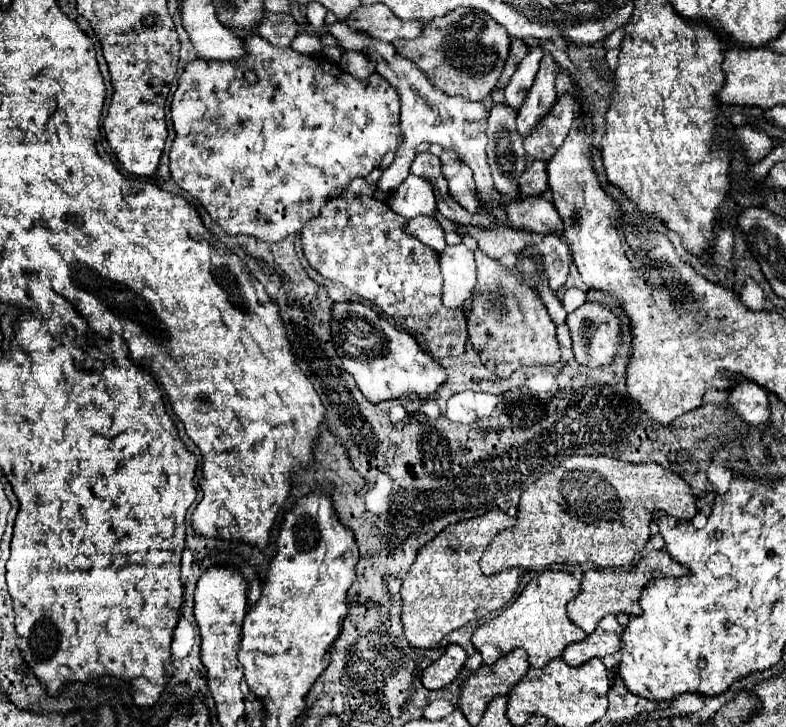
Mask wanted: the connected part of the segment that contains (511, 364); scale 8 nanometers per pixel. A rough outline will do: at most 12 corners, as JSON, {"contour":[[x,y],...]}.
{"contour":[[475,250],[469,340],[509,378],[557,364],[555,324],[521,274]]}

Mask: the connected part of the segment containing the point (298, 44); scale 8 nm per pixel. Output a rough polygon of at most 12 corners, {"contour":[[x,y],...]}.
{"contour":[[297,32],[291,48],[305,56],[317,56],[321,42],[315,34]]}

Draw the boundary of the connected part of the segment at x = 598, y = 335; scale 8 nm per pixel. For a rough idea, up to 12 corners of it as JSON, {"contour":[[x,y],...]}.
{"contour":[[601,302],[567,316],[579,364],[615,360],[617,316]]}

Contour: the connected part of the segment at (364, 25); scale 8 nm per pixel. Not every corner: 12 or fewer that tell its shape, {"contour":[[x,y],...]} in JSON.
{"contour":[[383,4],[359,6],[345,24],[383,42],[415,38],[417,24]]}

